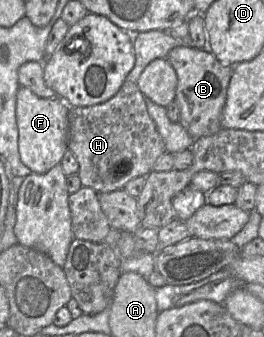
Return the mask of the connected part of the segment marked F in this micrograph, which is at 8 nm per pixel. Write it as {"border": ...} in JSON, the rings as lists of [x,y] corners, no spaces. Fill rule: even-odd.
{"border":[[[19,87],[16,99],[18,152],[21,162],[35,174],[45,174],[58,165],[67,150],[69,106],[62,100],[40,98],[26,87]]]}

